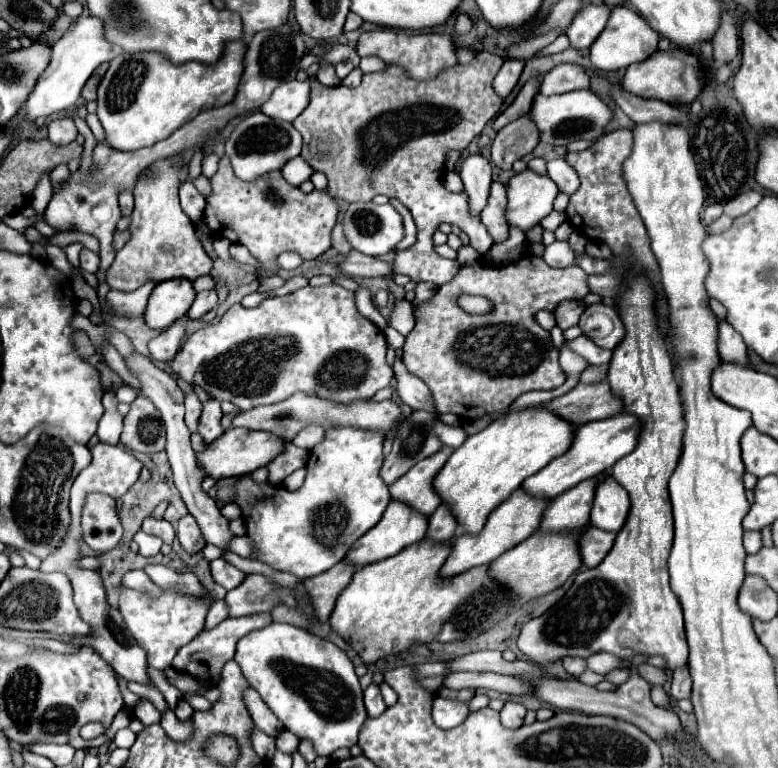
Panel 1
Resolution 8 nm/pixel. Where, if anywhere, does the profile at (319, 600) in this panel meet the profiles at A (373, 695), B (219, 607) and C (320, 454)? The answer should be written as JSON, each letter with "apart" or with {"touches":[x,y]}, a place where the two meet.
{"A":"apart","B":"apart","C":{"touches":[325,570]}}

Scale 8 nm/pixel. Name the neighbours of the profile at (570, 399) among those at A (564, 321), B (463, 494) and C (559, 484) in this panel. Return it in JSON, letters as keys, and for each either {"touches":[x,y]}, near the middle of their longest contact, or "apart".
{"A":"apart","B":{"touches":[559,415]},"C":{"touches":[599,419]}}

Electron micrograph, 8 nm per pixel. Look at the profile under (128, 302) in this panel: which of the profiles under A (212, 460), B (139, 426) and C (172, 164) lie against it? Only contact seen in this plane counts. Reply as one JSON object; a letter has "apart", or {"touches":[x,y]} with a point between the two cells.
{"A":"apart","B":"apart","C":{"touches":[136,287]}}

